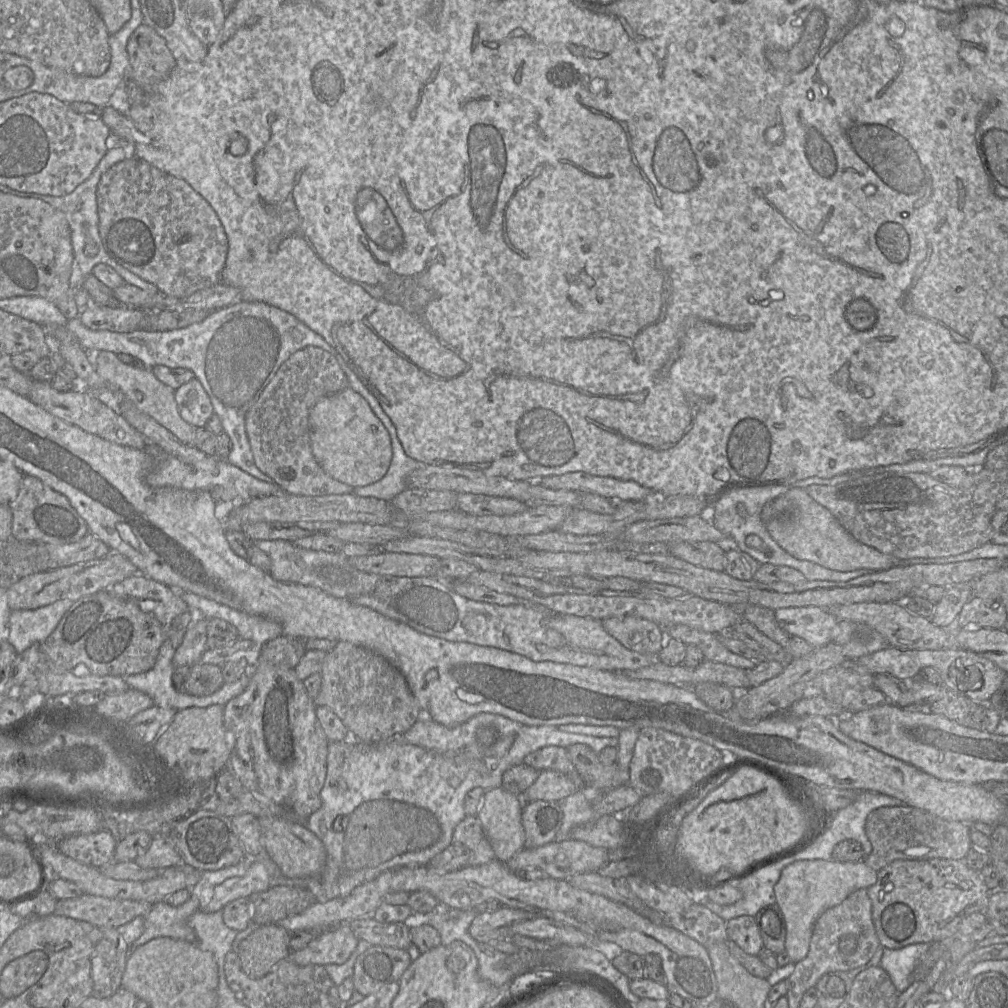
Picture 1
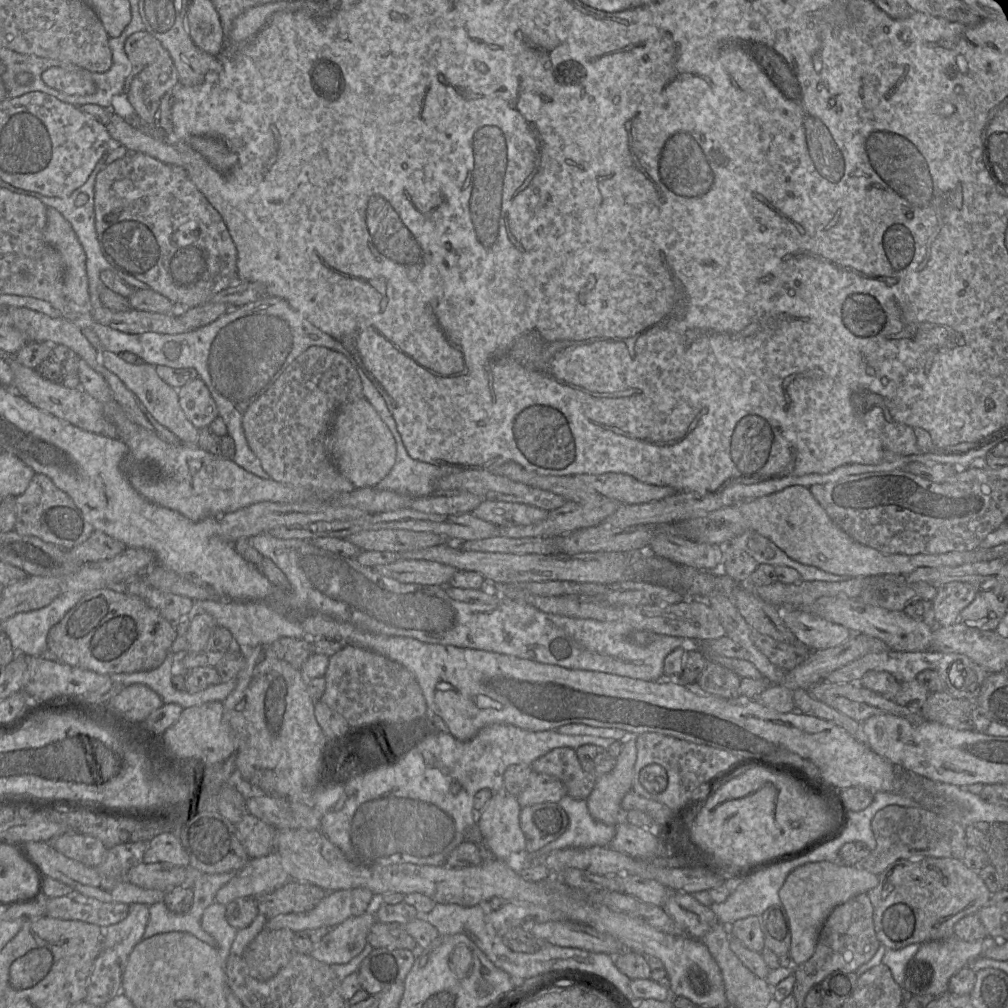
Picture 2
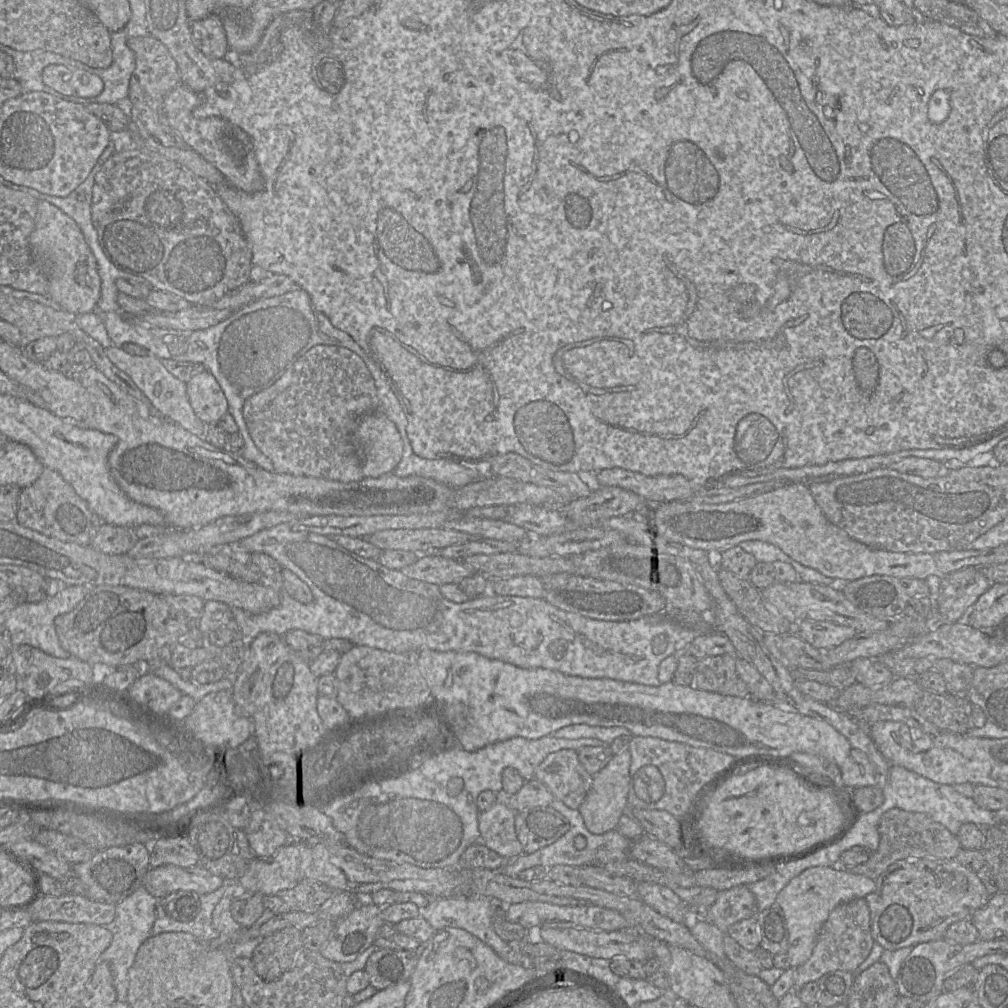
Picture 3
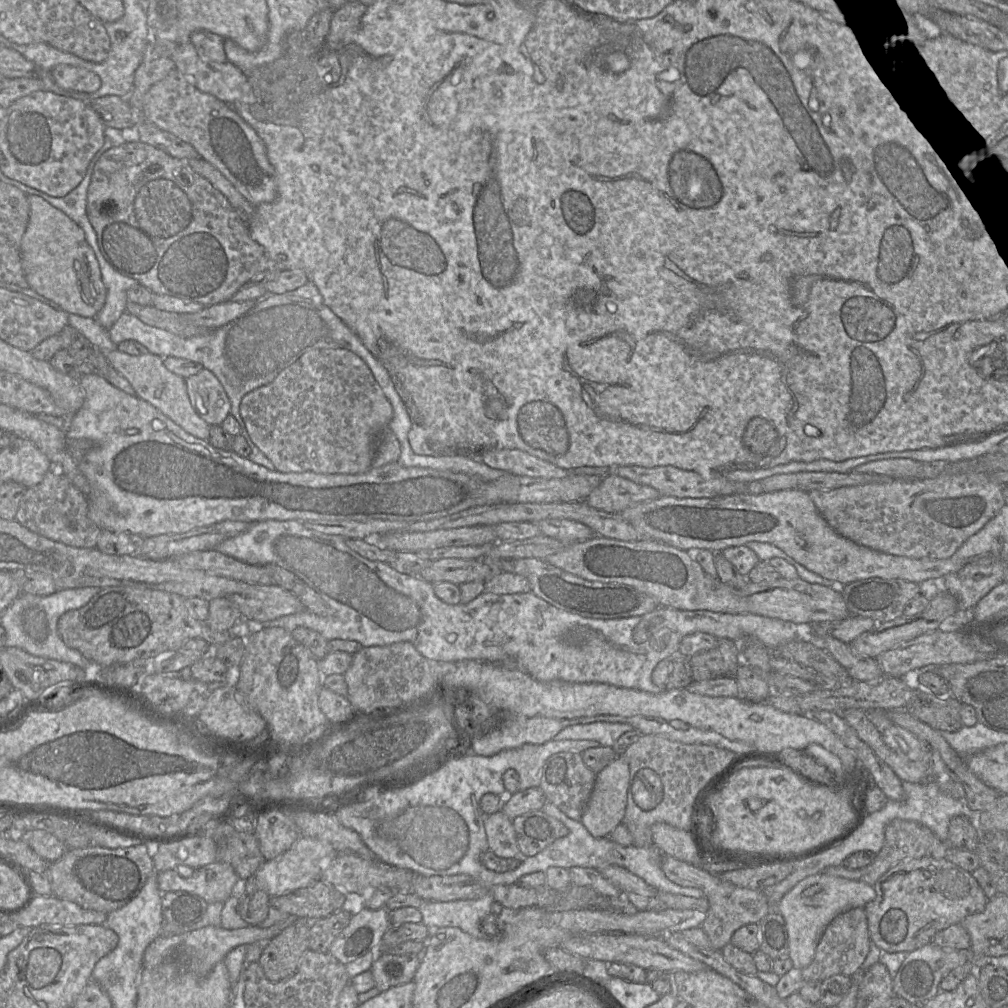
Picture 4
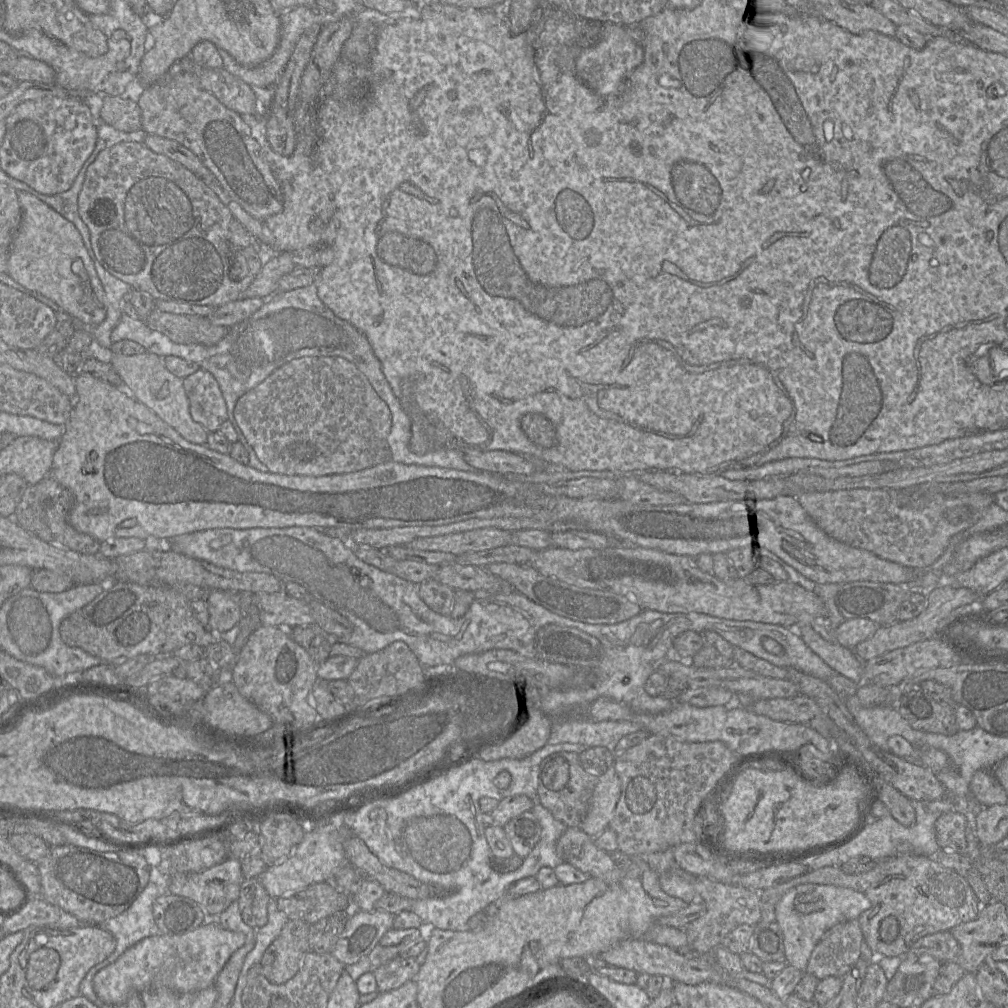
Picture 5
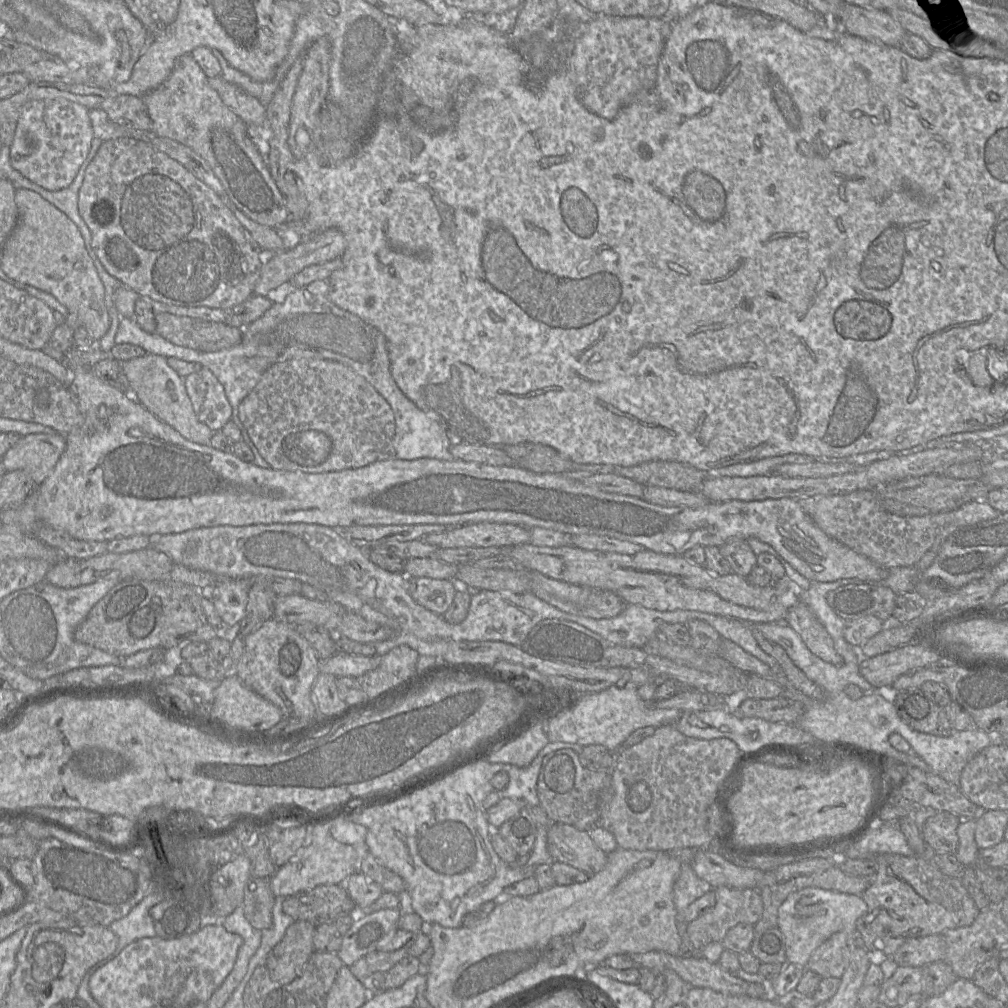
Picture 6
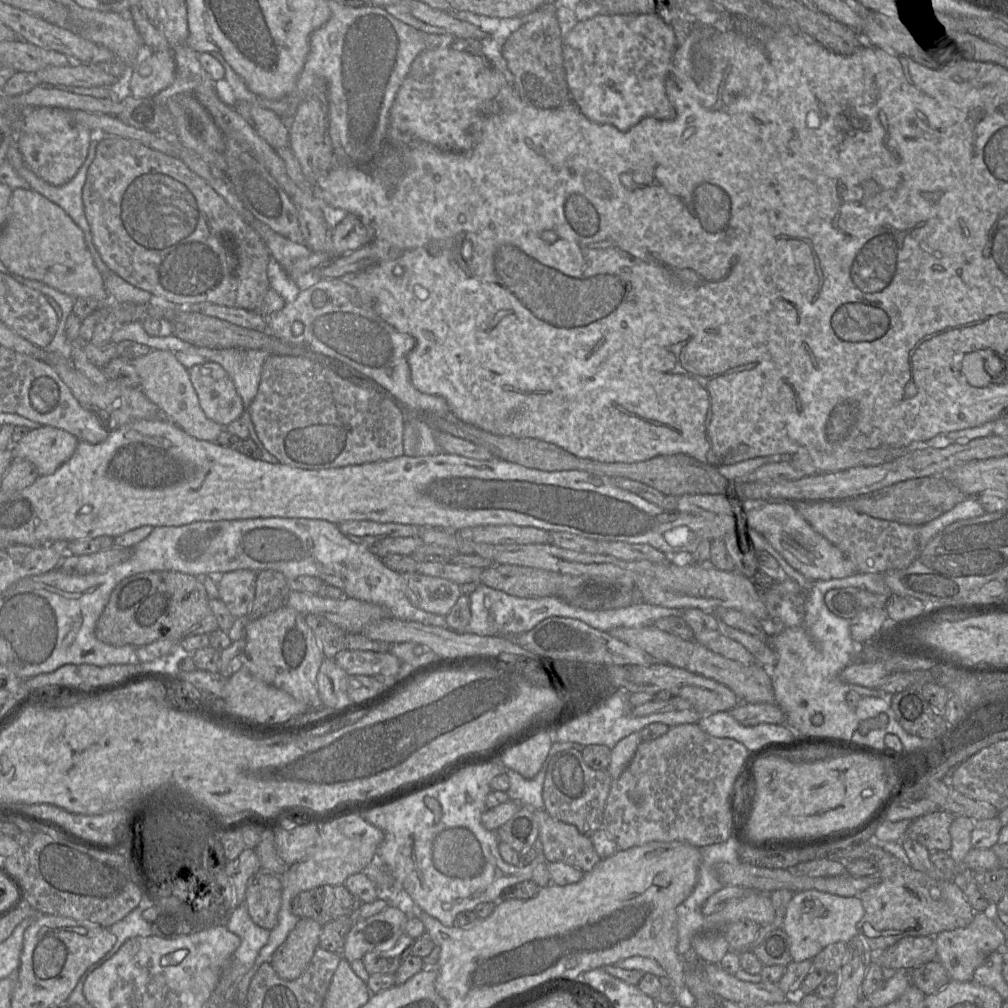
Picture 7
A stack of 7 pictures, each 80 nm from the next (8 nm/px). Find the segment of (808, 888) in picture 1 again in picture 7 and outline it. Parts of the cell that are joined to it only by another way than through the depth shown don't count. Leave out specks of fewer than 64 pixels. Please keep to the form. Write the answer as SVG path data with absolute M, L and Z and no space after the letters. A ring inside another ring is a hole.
M815 889L794 892L786 907L782 929L789 938L789 948L793 962L812 960L826 946L836 943L848 943L858 934L857 923L864 916L865 910L858 896L843 897Z

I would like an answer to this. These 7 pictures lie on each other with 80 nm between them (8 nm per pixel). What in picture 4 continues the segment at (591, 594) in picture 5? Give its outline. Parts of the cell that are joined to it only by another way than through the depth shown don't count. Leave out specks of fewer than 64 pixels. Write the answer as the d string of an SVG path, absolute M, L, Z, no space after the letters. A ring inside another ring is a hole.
M516 559L501 560L502 569L525 577L530 586L530 592L552 607L590 619L624 619L642 616L657 609L659 605L650 596L629 586L617 583L588 581L558 569L545 560Z

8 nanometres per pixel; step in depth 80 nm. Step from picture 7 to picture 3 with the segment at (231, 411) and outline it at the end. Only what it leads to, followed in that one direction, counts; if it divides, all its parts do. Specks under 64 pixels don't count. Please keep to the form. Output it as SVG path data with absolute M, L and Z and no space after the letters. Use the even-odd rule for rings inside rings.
M207 370L192 377L186 383L189 403L195 415L205 424L217 424L228 411L227 399Z

